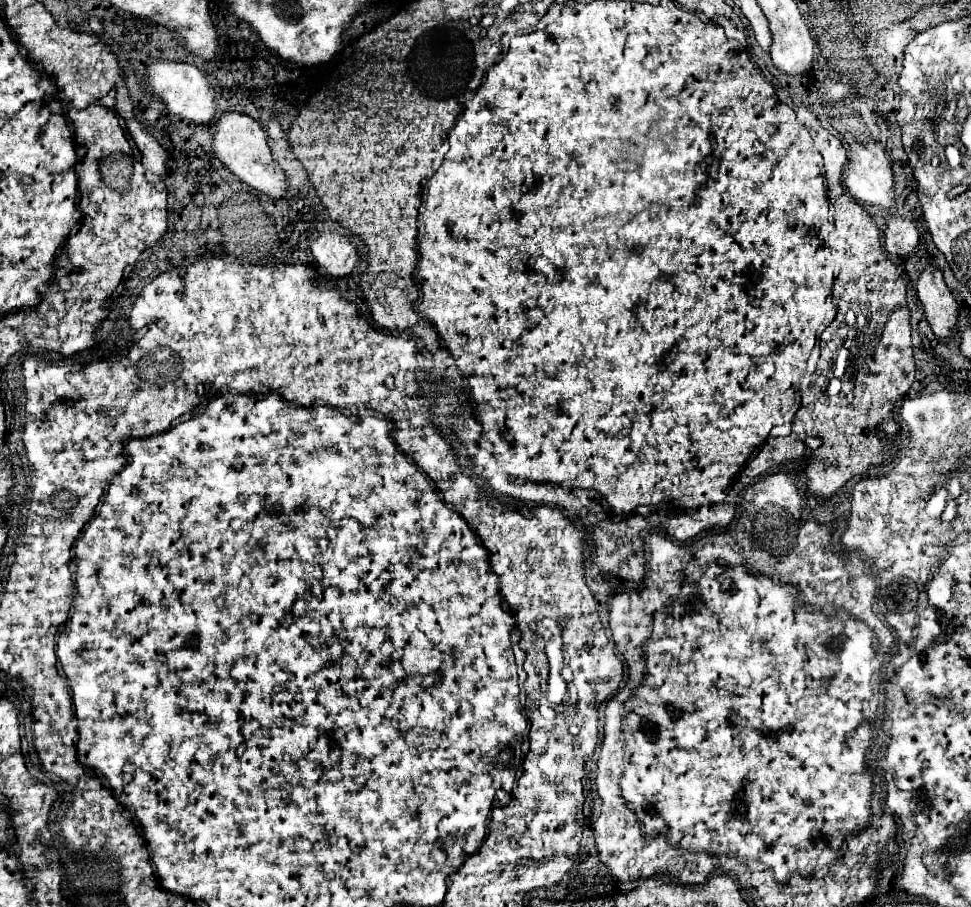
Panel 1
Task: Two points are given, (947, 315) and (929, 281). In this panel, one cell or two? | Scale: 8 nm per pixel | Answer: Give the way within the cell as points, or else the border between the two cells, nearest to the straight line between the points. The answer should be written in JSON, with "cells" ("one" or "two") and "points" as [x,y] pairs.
{"cells":"one","points":[[933,301]]}

